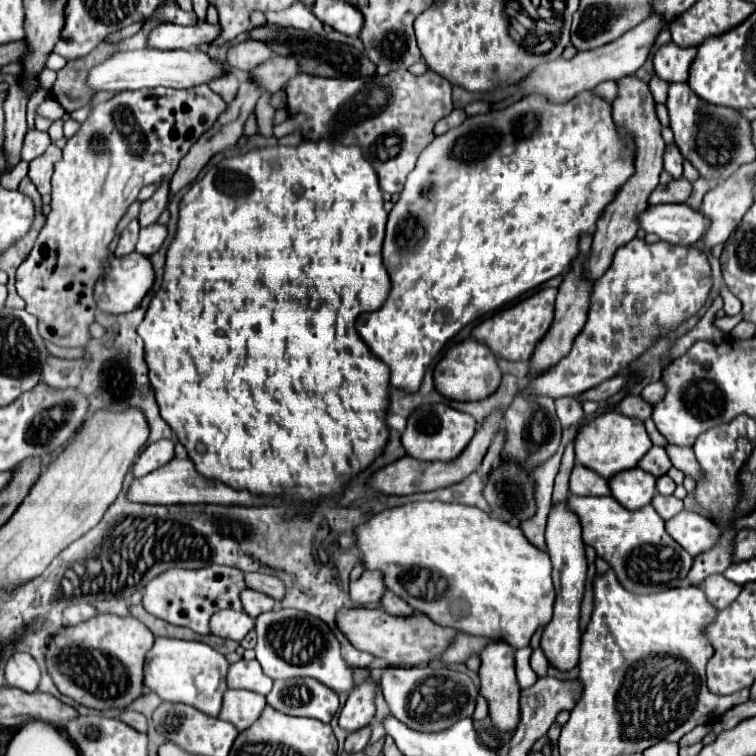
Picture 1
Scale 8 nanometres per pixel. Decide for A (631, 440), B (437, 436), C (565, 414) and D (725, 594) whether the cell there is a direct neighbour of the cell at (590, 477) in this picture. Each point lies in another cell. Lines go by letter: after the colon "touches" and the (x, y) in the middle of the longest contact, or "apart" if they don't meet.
A: touches (592, 470)
B: apart
C: apart
D: apart

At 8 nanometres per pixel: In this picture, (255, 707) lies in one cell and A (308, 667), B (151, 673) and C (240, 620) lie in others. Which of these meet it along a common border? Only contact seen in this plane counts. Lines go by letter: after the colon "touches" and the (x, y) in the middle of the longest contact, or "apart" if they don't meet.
A: apart
B: touches (221, 702)
C: apart

